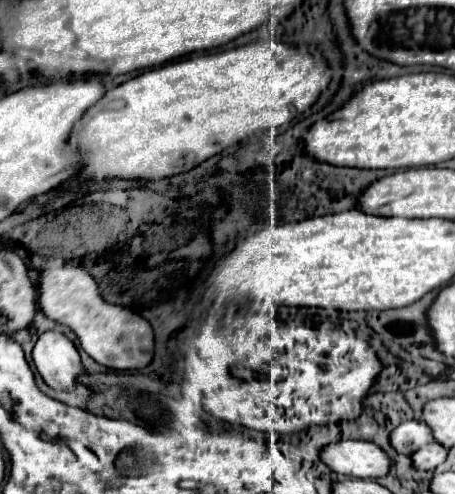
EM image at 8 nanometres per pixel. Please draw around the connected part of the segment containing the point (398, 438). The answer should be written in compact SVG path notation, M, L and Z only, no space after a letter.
M419 420L403 422L389 436L389 442L391 442L391 446L395 448L397 454L413 454L415 450L419 450L421 446L425 446L431 440L433 438L431 438L429 428L423 422L419 422Z

